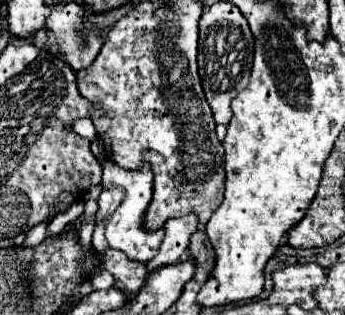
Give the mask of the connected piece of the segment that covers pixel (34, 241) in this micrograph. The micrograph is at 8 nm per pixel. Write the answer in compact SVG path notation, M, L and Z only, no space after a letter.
M43 221L43 223L39 223L39 225L35 225L33 229L29 229L29 231L27 231L27 237L25 237L23 245L35 247L35 245L39 245L45 237L47 237L47 223Z

